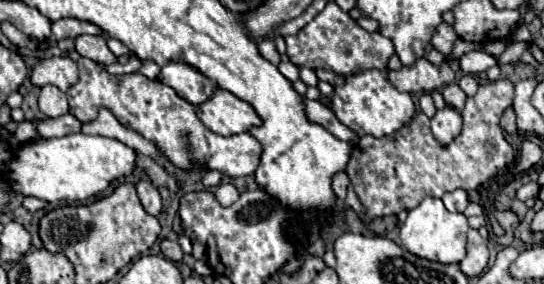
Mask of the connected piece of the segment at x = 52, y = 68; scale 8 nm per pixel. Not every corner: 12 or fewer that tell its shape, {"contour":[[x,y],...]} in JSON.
{"contour":[[68,57],[42,59],[30,73],[38,87],[68,91],[78,65]]}

